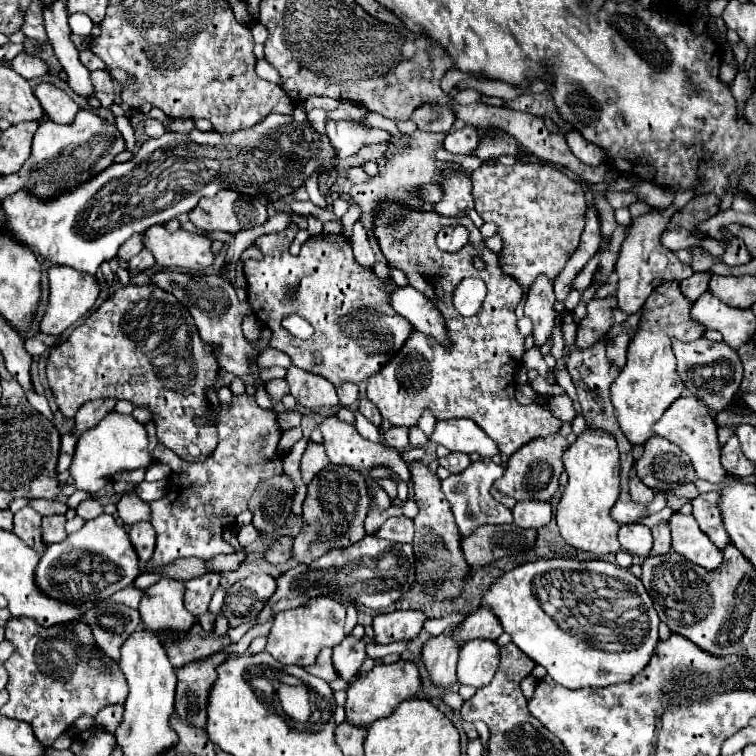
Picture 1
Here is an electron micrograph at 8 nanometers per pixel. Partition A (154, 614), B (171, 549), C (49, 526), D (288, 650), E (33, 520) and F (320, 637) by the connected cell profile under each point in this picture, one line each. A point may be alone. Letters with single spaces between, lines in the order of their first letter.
A
B
C
D F
E

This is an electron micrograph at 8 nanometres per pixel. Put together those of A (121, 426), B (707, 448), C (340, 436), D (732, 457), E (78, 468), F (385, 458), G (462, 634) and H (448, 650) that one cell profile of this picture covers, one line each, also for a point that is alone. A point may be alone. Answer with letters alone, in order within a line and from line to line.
A E
B
C F
D
G
H

